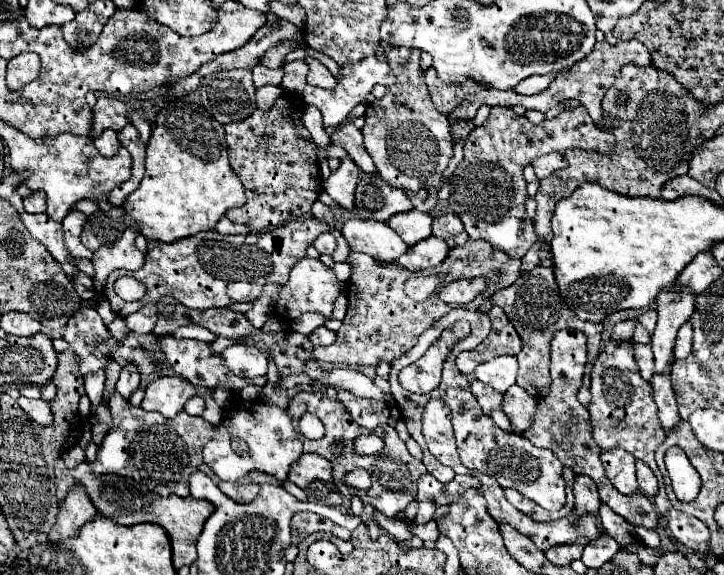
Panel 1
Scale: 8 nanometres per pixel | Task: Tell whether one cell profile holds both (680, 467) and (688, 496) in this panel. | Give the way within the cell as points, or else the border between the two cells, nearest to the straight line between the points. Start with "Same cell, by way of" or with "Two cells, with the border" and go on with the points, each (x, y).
Same cell, by way of (688, 482)

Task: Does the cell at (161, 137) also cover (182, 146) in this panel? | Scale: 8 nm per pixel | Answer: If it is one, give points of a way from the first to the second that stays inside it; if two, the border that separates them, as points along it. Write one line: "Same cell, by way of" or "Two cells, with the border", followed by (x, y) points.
Same cell, by way of (174, 137)

